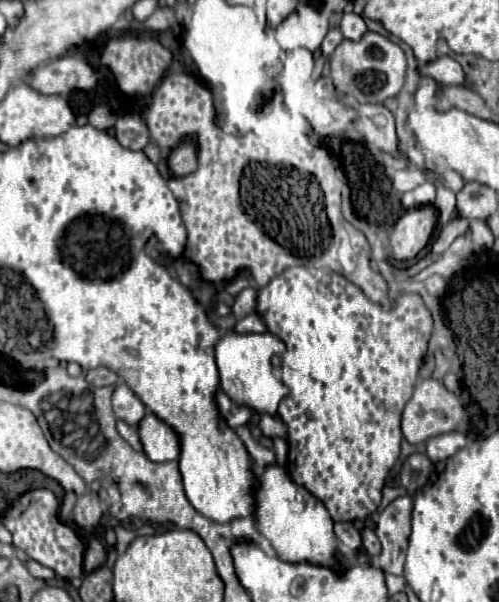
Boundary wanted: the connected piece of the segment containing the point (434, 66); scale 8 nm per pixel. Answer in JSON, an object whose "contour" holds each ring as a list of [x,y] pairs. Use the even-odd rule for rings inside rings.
{"contour":[[[441,56],[441,58],[435,58],[427,64],[421,64],[419,76],[445,78],[445,82],[455,82],[455,84],[465,82],[465,76],[463,76],[463,70],[461,70],[459,62],[455,62],[451,56]]]}

